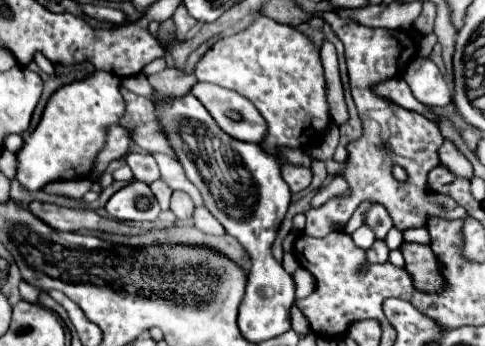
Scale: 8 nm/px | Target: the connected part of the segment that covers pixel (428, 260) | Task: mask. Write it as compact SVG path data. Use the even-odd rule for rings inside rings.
M401 244L401 252L405 256L405 270L411 274L417 290L431 294L445 290L445 278L441 274L439 260L429 246Z

